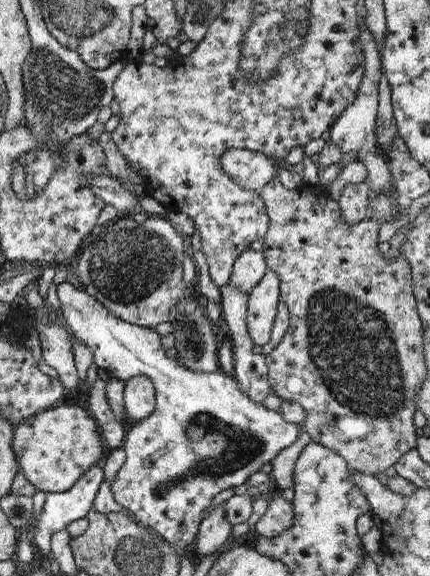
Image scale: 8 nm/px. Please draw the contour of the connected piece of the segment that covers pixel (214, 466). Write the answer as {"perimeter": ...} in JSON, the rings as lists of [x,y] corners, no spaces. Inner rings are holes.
{"perimeter":[[[70,282],[59,283],[57,285],[57,295],[60,300],[60,309],[64,316],[64,320],[67,321],[68,327],[70,327],[72,333],[76,335],[76,338],[80,339],[80,342],[84,343],[86,347],[92,350],[93,362],[98,367],[104,368],[112,378],[117,378],[118,380],[128,381],[132,377],[142,374],[154,383],[154,393],[156,393],[157,400],[156,409],[147,418],[138,420],[137,425],[133,426],[127,436],[124,437],[123,446],[120,448],[126,453],[126,461],[123,467],[118,471],[110,488],[113,493],[113,498],[122,507],[130,511],[130,514],[135,519],[143,525],[150,527],[150,529],[157,531],[158,534],[163,535],[164,539],[173,543],[178,549],[188,551],[190,545],[192,545],[192,543],[195,542],[195,538],[198,537],[200,524],[205,518],[204,511],[210,507],[212,499],[214,499],[220,491],[224,491],[224,489],[242,485],[252,473],[260,471],[262,467],[268,463],[271,464],[272,460],[274,460],[282,450],[290,447],[290,445],[298,439],[300,430],[304,431],[303,422],[290,423],[288,420],[284,419],[284,416],[279,411],[266,408],[262,403],[252,401],[251,397],[246,397],[246,395],[238,389],[238,381],[230,379],[228,374],[221,370],[212,373],[189,370],[188,367],[184,366],[182,363],[178,363],[178,361],[171,356],[172,351],[164,349],[162,337],[155,330],[147,328],[146,326],[126,323],[124,320],[119,319],[118,316],[112,314],[107,307],[104,307],[103,304],[99,302],[99,300],[95,300],[84,290],[81,291],[73,284],[70,284]]]}

